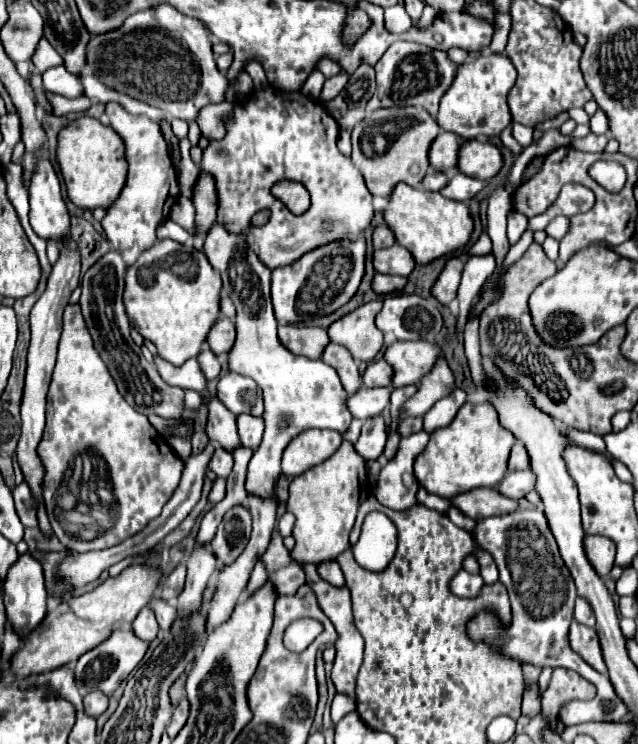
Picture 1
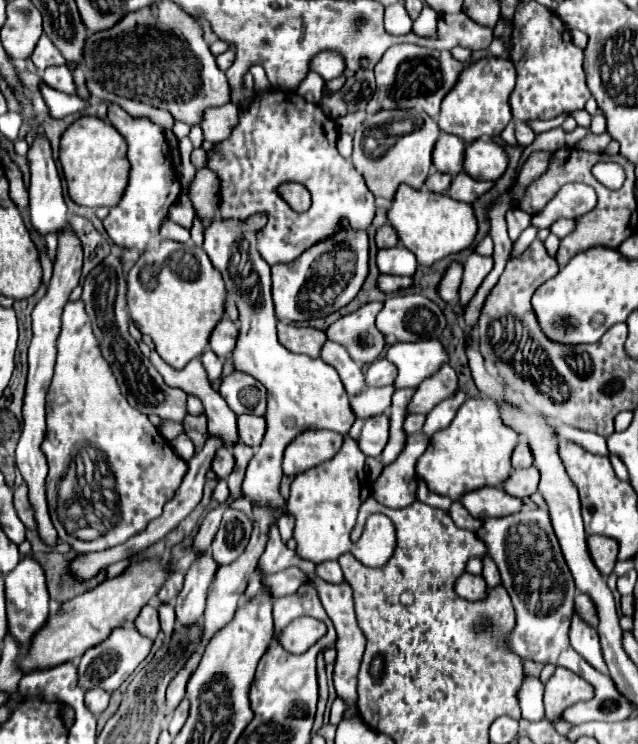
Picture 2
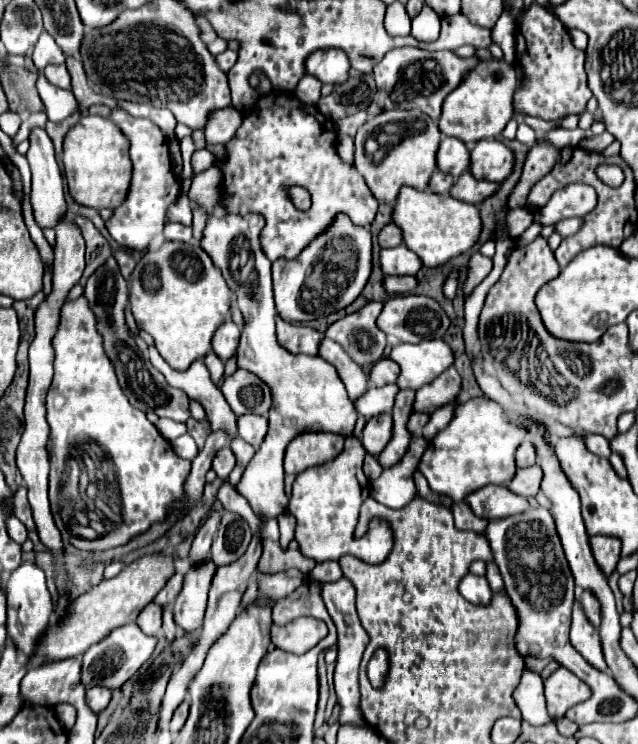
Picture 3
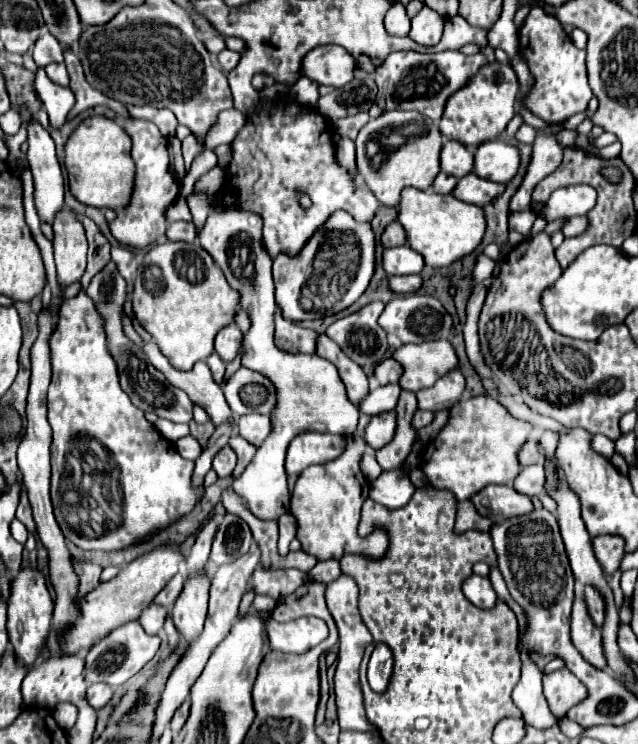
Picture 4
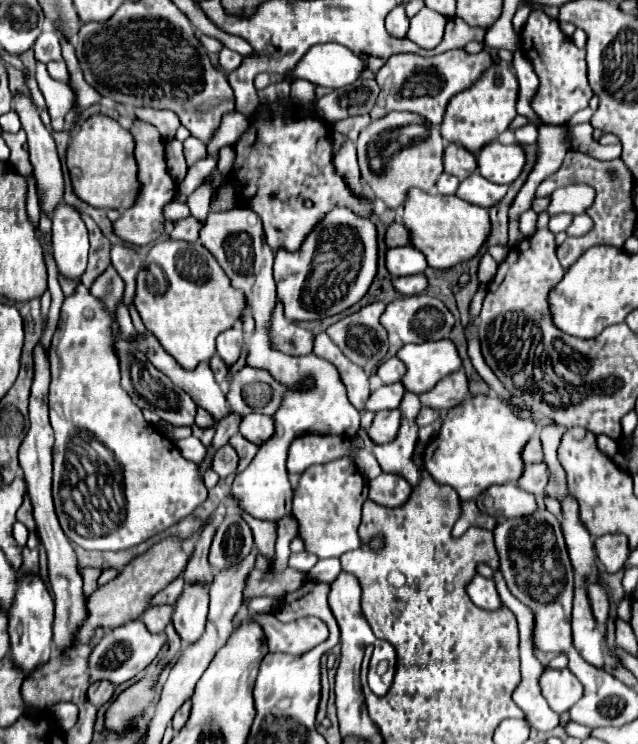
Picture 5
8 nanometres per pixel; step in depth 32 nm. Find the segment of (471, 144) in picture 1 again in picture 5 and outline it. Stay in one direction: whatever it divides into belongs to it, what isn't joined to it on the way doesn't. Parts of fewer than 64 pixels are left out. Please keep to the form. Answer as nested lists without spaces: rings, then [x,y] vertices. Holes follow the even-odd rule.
[[[492,142],[486,144],[478,158],[478,172],[494,184],[510,186],[520,174],[526,164],[526,154],[520,144],[500,144]]]

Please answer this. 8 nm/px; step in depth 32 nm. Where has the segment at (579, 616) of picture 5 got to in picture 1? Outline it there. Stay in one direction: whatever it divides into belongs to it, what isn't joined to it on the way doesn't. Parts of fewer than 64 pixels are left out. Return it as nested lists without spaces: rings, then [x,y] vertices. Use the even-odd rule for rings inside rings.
[[[572,622],[570,626],[570,646],[574,652],[578,652],[592,668],[596,668],[598,672],[606,674],[606,664],[602,658],[602,650],[600,650],[600,642],[598,642],[598,634],[594,628],[588,628],[584,624]]]

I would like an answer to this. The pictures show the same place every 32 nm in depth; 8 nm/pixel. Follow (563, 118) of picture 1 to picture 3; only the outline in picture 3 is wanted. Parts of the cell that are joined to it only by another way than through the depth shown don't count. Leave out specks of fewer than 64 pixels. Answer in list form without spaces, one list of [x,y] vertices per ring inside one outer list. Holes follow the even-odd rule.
[[[526,116],[524,118],[526,124],[528,124],[536,133],[536,137],[542,137],[546,132],[553,128],[560,127],[562,119],[556,121],[545,121],[540,118]]]

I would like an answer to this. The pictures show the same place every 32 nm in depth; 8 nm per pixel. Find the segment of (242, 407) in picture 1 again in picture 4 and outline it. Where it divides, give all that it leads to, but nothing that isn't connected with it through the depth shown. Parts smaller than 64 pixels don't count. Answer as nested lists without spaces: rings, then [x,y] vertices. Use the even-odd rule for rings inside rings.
[[[240,368],[226,380],[224,396],[234,416],[250,412],[272,414],[276,408],[276,386],[264,374],[250,368]]]

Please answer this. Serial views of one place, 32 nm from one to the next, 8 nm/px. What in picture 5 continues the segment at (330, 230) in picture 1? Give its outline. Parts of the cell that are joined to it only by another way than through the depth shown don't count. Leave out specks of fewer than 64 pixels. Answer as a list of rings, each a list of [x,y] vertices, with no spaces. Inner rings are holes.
[[[292,112],[288,116],[252,120],[250,128],[234,146],[236,162],[232,180],[242,186],[242,198],[262,218],[266,240],[274,250],[288,248],[294,252],[300,248],[304,236],[312,230],[312,224],[316,224],[332,204],[348,204],[348,208],[360,212],[360,216],[372,216],[372,192],[368,192],[368,200],[360,200],[352,194],[346,180],[336,174],[328,134],[330,128],[322,118],[312,116],[312,120],[296,120]],[[246,138],[254,138],[254,142],[248,144]],[[248,168],[251,168],[249,184]],[[306,198],[314,202],[312,208],[304,206]]]

